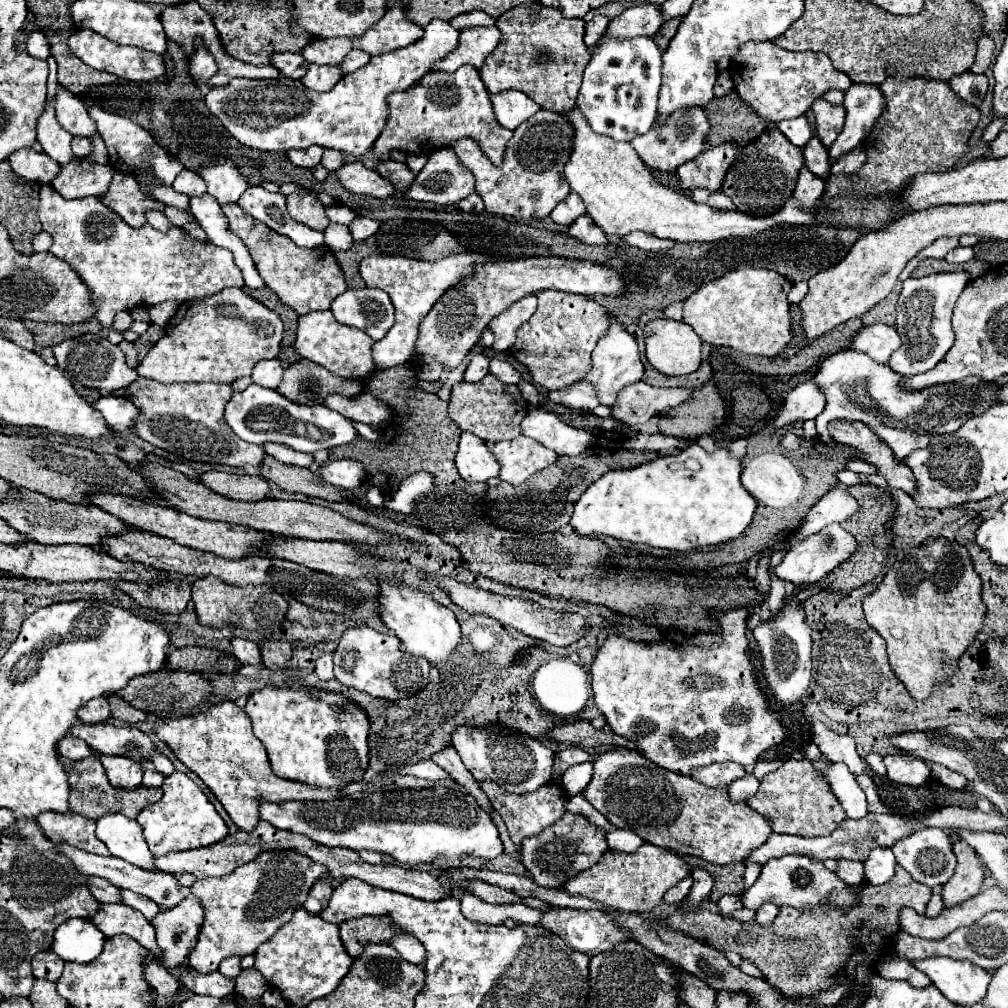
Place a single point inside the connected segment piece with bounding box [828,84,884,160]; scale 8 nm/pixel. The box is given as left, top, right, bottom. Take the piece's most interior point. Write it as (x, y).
(864, 103)

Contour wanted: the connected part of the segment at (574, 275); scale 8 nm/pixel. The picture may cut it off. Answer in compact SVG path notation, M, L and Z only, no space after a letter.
M532 256L476 266L476 276L448 290L420 322L414 362L418 366L440 362L448 370L458 368L466 354L472 350L472 346L480 340L480 332L494 316L498 316L504 308L508 308L522 296L536 294L546 288L584 296L618 296L620 292L624 292L624 278L606 264L590 264L584 260L568 260L560 256Z

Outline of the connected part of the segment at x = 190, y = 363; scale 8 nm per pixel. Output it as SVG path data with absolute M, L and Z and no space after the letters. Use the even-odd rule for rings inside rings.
M224 288L220 294L204 298L204 300L190 300L182 304L172 316L166 326L166 336L162 336L140 362L136 372L144 378L152 378L164 384L172 382L220 382L232 384L236 378L250 376L252 368L260 360L270 360L278 356L280 340L282 340L284 324L276 312L242 292L240 288Z

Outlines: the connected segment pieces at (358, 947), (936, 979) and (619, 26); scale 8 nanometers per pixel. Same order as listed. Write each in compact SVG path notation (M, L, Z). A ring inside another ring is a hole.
M372 916L354 918L340 924L340 940L346 952L356 958L364 950L366 944L388 944L392 936L408 936L410 932L400 932L400 928L392 928L390 920L372 920Z
M924 958L910 960L918 970L922 970L934 986L954 1004L972 1006L984 1000L990 974L968 960L952 960L952 958Z
M636 4L626 8L620 16L612 18L606 36L634 38L634 36L654 36L664 24L658 4Z

